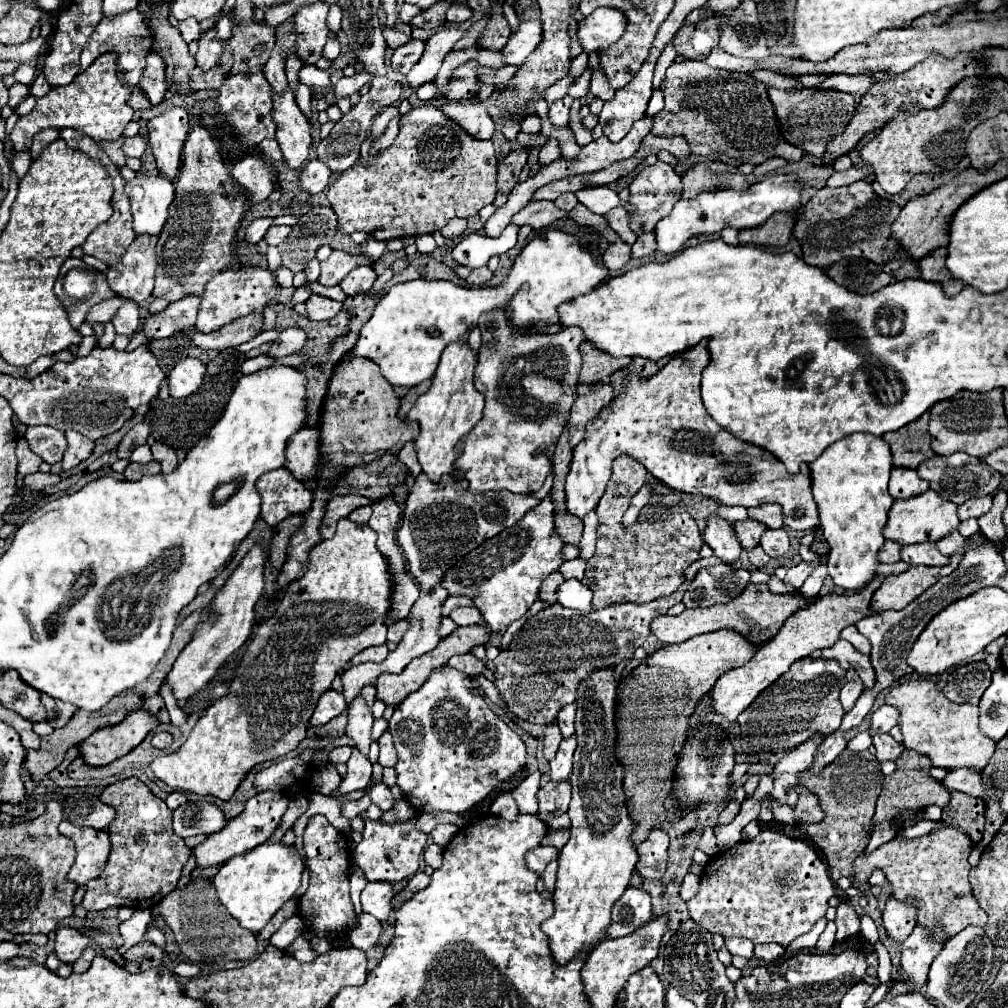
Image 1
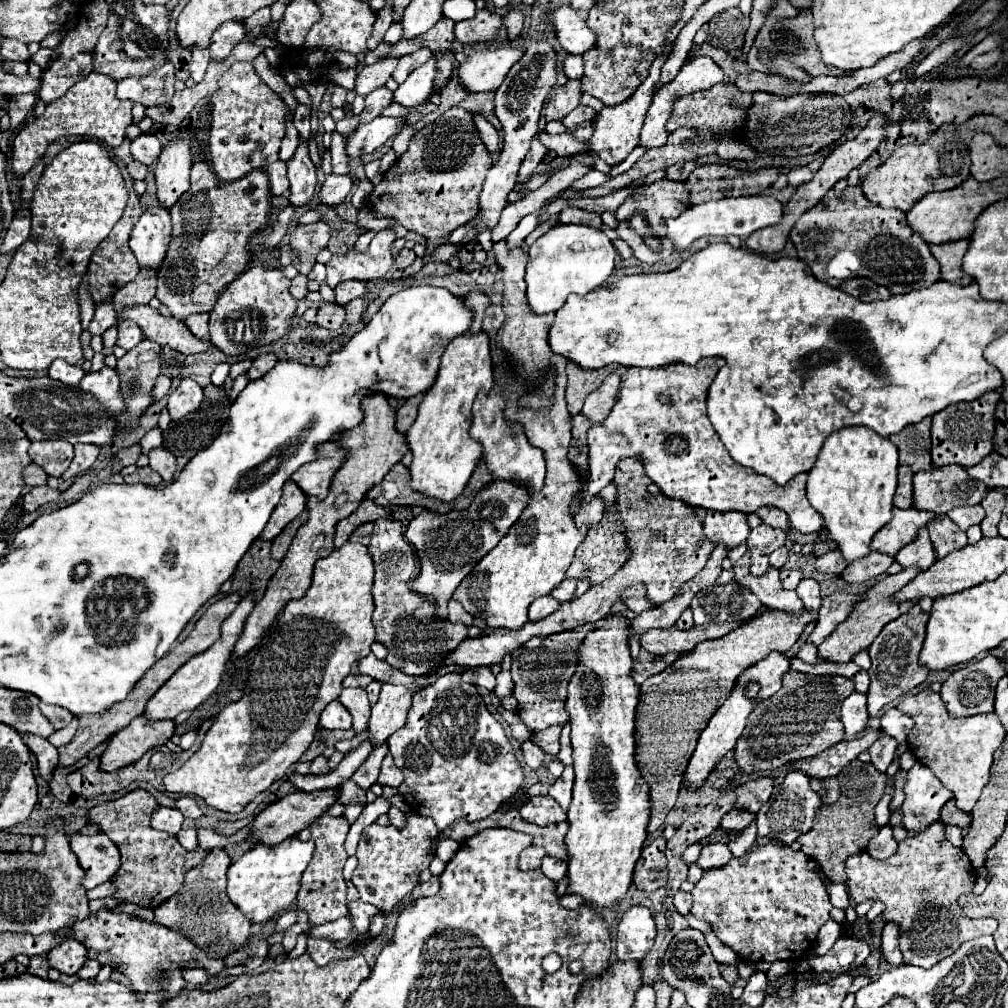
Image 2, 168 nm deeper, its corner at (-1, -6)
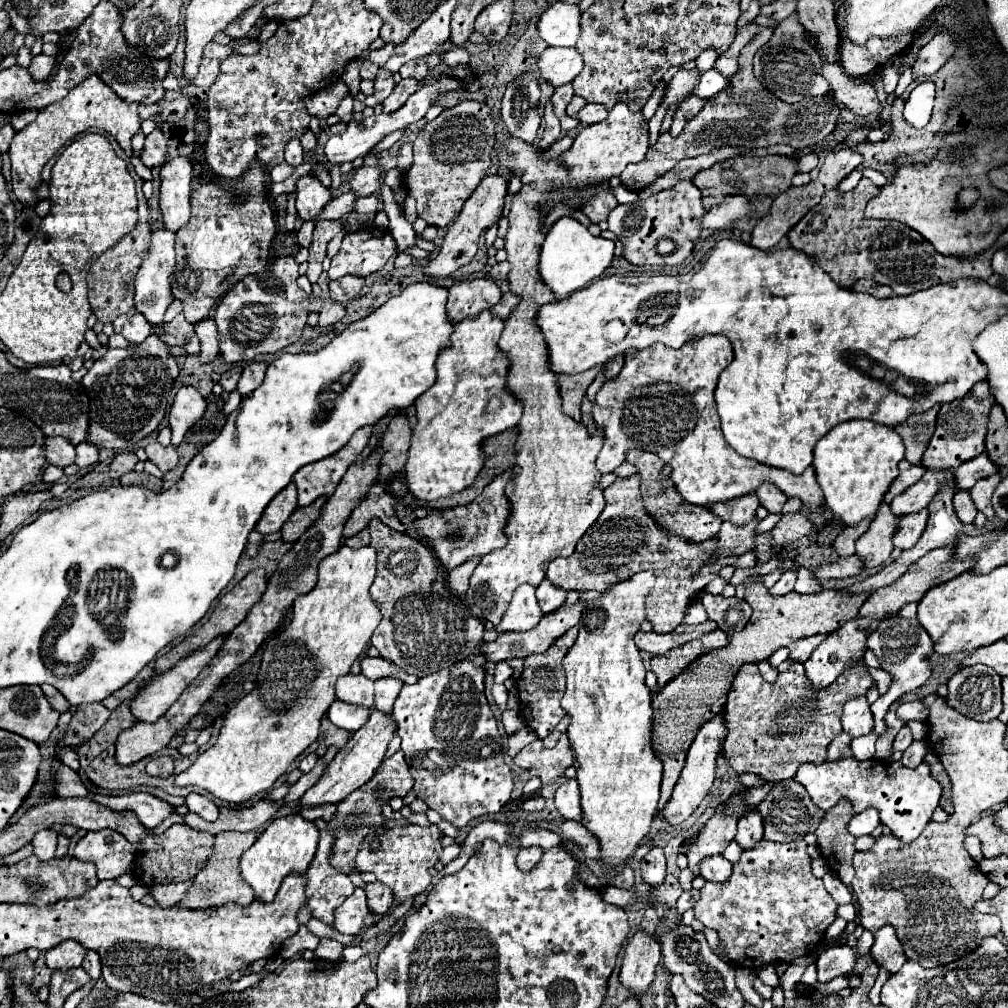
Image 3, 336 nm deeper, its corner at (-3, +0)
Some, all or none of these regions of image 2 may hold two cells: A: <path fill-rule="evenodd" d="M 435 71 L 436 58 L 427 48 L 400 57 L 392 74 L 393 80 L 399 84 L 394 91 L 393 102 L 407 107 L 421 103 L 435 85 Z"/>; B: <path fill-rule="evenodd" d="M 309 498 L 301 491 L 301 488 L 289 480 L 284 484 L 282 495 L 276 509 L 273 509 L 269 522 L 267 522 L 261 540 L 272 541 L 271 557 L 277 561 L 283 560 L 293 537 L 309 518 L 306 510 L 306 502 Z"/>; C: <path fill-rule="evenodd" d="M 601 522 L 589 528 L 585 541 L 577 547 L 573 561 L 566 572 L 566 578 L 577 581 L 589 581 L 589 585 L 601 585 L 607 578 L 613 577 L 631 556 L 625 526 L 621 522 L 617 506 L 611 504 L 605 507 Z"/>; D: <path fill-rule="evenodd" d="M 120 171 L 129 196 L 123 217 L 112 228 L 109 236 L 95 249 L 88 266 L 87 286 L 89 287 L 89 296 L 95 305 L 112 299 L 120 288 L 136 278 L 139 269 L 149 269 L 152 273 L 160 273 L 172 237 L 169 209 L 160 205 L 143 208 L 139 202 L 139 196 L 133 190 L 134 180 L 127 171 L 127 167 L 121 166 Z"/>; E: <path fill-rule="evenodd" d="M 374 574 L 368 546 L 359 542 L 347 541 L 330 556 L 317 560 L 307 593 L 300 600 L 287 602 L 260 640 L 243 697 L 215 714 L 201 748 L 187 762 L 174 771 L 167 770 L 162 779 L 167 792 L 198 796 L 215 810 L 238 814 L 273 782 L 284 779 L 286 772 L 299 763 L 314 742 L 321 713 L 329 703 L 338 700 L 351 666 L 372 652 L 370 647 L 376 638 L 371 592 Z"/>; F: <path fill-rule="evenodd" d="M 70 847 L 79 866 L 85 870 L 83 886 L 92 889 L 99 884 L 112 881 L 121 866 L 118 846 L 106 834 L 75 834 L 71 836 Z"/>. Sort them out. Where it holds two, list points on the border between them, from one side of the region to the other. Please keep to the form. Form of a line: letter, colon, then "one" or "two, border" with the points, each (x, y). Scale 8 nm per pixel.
A: two, border (432, 55), (416, 68), (399, 84)
B: two, border (305, 509), (288, 524), (271, 540)
C: one
D: two, border (144, 208), (133, 226), (128, 239), (128, 246), (139, 268)
E: one
F: one

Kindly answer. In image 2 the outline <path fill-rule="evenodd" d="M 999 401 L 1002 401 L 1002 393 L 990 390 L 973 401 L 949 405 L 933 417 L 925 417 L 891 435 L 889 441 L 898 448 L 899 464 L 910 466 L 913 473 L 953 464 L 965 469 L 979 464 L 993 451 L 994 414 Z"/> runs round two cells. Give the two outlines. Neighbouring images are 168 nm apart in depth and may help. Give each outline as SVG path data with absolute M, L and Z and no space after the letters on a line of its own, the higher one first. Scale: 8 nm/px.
M990 390L970 402L959 402L949 405L941 412L934 414L931 425L931 462L934 467L957 464L967 469L979 464L993 451L995 427L995 409L1002 401L1000 391Z
M925 417L889 437L889 441L898 448L899 464L910 466L913 473L934 468L931 462L931 425L932 417Z

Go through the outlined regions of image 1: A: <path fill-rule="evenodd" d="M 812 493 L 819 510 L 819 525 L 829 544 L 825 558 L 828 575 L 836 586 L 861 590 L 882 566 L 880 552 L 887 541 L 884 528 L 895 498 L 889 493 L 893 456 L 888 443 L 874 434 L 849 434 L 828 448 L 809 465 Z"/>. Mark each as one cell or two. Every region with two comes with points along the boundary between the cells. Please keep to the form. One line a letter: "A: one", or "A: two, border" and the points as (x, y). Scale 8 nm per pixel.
A: one

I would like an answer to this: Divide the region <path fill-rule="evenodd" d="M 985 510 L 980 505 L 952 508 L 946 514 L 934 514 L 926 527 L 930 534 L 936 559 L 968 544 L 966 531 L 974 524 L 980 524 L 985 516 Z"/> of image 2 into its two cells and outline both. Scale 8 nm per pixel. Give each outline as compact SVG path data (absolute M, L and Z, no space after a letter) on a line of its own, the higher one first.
M980 505L952 508L946 512L951 521L957 524L960 530L966 532L970 526L980 524L985 516L985 510Z
M934 514L926 525L930 534L936 559L944 558L947 554L968 544L966 532L960 530L955 522L946 514Z

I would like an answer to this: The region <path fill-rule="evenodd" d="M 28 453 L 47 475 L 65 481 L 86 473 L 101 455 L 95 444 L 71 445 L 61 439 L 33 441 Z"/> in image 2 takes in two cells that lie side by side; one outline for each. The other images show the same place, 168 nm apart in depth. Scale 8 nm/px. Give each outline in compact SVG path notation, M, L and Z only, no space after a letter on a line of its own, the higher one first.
M57 440L33 441L28 450L32 463L43 468L50 477L61 478L74 458L74 445Z
M77 443L74 445L73 461L71 461L69 468L63 472L61 479L65 481L76 479L79 475L86 473L96 460L99 459L100 455L100 448L97 445Z

